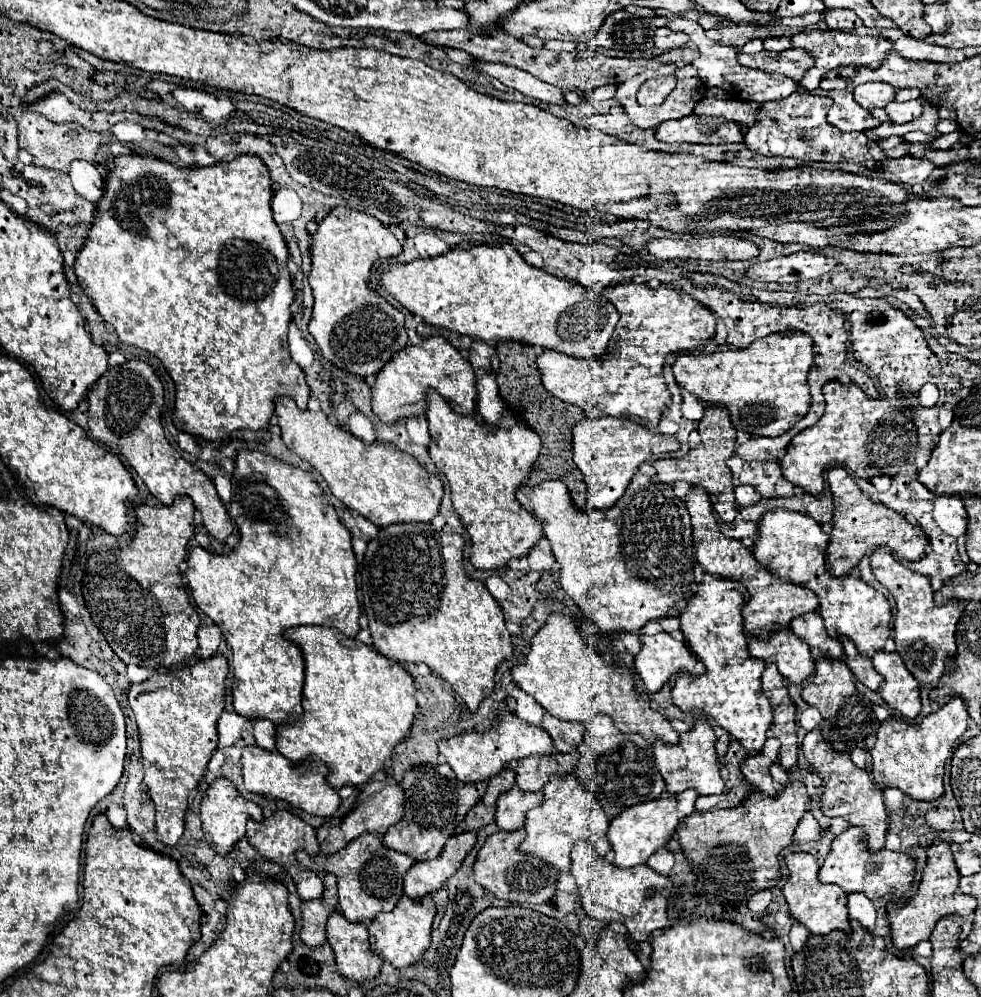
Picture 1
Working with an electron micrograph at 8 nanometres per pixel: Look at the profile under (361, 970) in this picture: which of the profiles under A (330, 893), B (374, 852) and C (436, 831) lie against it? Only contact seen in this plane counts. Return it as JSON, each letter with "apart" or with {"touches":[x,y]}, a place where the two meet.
{"A":{"touches":[325,925]},"B":{"touches":[351,921]},"C":"apart"}

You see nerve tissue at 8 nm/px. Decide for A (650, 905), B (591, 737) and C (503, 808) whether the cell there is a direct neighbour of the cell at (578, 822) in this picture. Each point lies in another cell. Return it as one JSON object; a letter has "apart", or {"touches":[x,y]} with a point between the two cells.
{"A":{"touches":[576,843]},"B":{"touches":[592,796]},"C":{"touches":[533,807]}}

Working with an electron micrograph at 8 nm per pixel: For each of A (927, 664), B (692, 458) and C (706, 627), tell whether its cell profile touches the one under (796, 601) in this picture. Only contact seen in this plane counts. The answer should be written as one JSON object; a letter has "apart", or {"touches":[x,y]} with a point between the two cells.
{"A":"apart","B":{"touches":[708,498]},"C":{"touches":[746,601]}}

